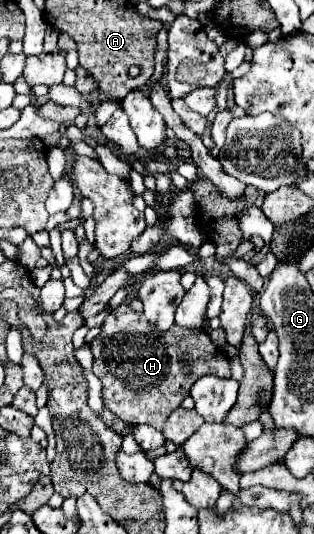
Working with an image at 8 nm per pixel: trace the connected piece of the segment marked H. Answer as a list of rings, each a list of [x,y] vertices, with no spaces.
[[[126,302],[114,308],[114,320],[104,320],[100,336],[90,342],[90,350],[94,356],[94,374],[102,382],[104,404],[128,426],[150,424],[156,430],[162,430],[166,418],[182,404],[182,400],[190,394],[190,388],[198,378],[206,374],[212,374],[218,378],[230,378],[228,358],[210,340],[210,336],[204,330],[172,326],[166,332],[156,332],[144,320],[144,314],[130,310]]]

